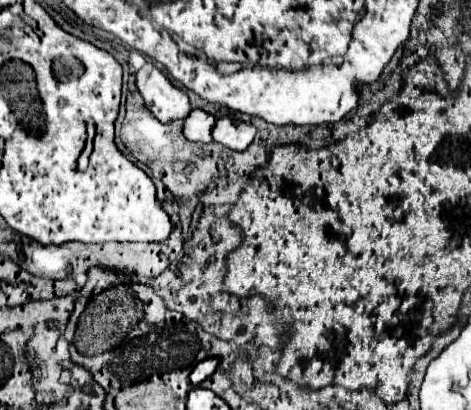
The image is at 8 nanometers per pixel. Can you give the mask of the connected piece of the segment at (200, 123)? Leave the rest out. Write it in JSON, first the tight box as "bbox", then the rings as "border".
{"bbox":[184,109,214,143],"border":[[[194,109],[184,119],[184,137],[188,141],[210,143],[212,141],[212,127],[214,127],[214,117],[204,113],[202,109]]]}

